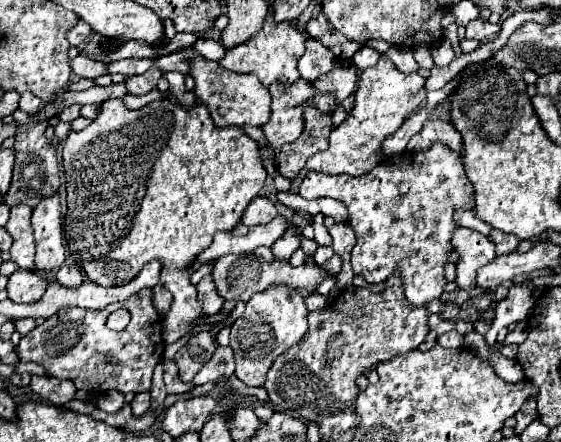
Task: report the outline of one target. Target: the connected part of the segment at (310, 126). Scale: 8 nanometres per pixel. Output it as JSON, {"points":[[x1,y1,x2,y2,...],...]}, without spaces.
{"points":[[311,104,303,110,303,120,305,128,301,136,291,144,281,146,277,152,277,168,289,180,293,180,303,170,309,156,327,150,329,134,333,130,331,114,321,112]]}

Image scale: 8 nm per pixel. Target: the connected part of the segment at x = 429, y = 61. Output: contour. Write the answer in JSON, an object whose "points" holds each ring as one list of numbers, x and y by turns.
{"points":[[429,47,416,49,414,58,421,68,431,70,435,66]]}

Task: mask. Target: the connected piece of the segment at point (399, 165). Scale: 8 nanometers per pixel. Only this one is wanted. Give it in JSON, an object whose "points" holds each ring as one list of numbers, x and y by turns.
{"points":[[435,144,423,152,405,150,385,158,375,170,359,178,307,172,299,194,307,200,323,196,341,200,349,210,347,222,357,234,357,244,351,252,353,272,367,282,383,282,391,274,401,274,405,298,413,306,425,306,443,294,447,282,443,264,453,250,449,238,457,228,451,214,455,208,471,210,475,206,473,186,465,176,461,154,443,144]]}

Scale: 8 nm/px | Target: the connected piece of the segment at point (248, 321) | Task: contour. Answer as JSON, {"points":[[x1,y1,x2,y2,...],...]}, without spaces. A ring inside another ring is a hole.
{"points":[[273,286,267,292,255,294,233,326,231,326,231,348,235,352,235,376,247,386,263,386,267,370,279,354,283,354,293,344,299,344,307,334,307,316,303,296,297,290,287,290,287,286]]}

